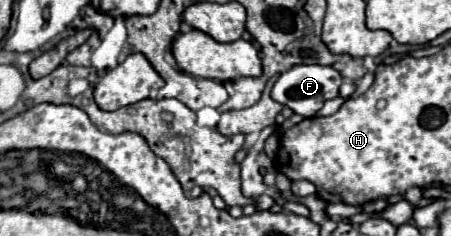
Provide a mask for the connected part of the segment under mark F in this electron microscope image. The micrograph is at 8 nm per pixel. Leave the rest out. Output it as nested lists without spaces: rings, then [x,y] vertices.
[[[299,64],[299,66],[293,66],[291,70],[287,70],[279,76],[279,80],[275,82],[275,86],[271,90],[271,98],[275,98],[275,102],[279,102],[283,106],[289,106],[295,114],[301,114],[303,118],[311,118],[323,108],[323,104],[327,100],[339,96],[341,82],[343,82],[341,74],[331,66]]]

